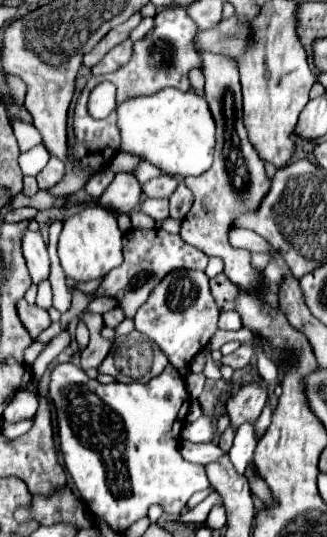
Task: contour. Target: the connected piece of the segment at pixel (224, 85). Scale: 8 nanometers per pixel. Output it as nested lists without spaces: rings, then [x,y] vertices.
[[[199,51],[201,71],[205,77],[205,97],[209,109],[217,123],[217,145],[215,145],[215,161],[211,169],[203,175],[187,177],[185,183],[195,195],[195,203],[187,213],[180,236],[185,243],[195,245],[207,257],[217,255],[225,261],[225,275],[243,289],[253,289],[263,283],[263,275],[257,273],[249,263],[249,251],[233,249],[227,241],[227,231],[231,229],[233,213],[243,213],[257,207],[257,201],[269,191],[269,179],[265,177],[263,161],[257,157],[255,149],[249,145],[245,125],[241,119],[241,85],[239,85],[239,67],[237,61],[219,53]]]

